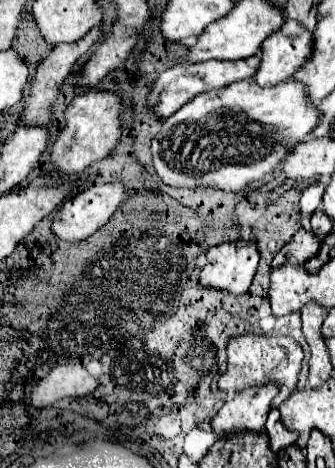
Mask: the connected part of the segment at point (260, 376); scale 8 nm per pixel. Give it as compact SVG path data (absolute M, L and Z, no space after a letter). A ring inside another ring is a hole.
M244 334L238 338L232 338L228 342L228 370L220 376L218 388L228 392L242 392L260 384L276 384L278 394L272 402L272 408L278 408L282 400L288 400L292 390L296 390L300 366L302 366L304 352L302 348L288 336L254 336Z

